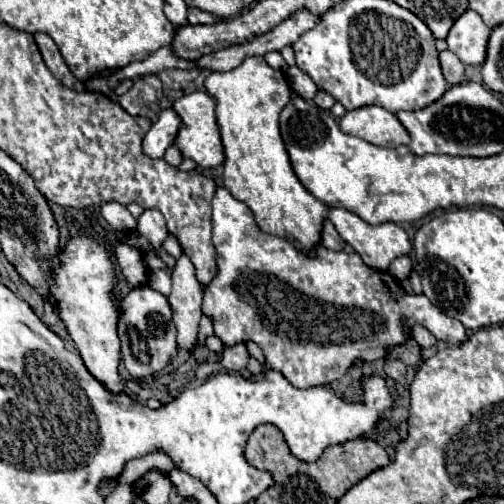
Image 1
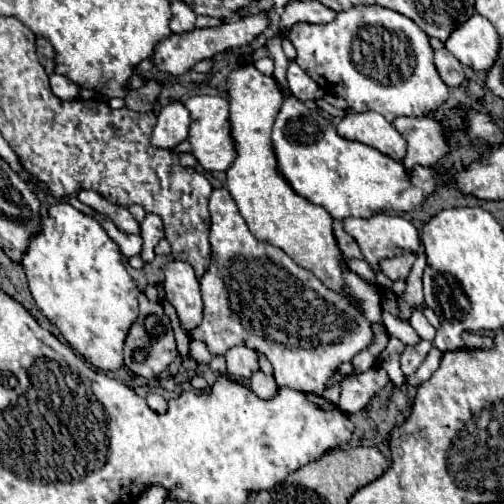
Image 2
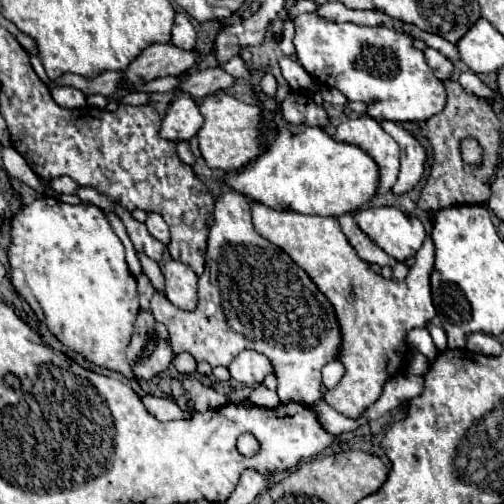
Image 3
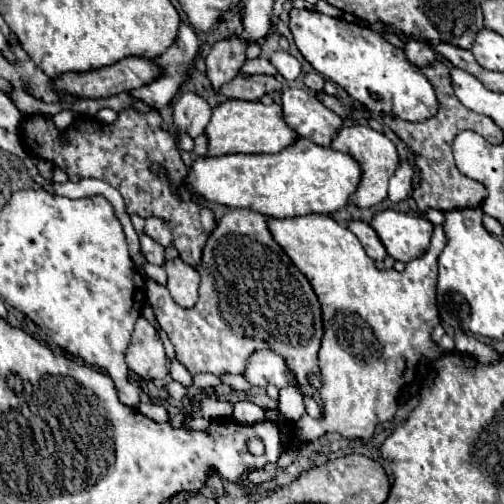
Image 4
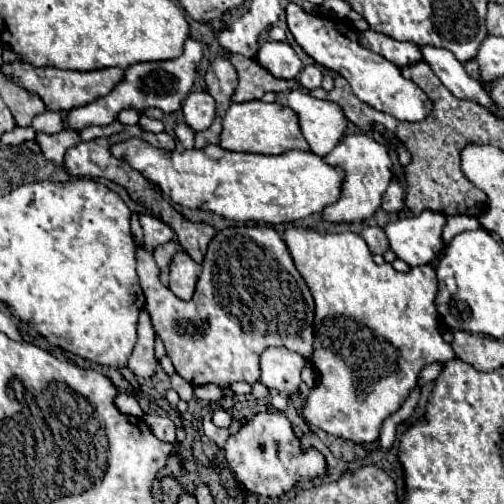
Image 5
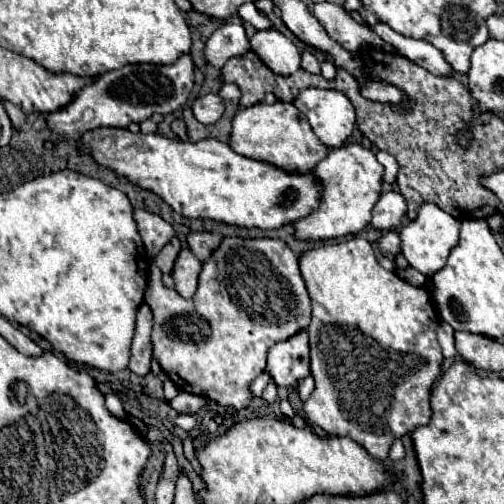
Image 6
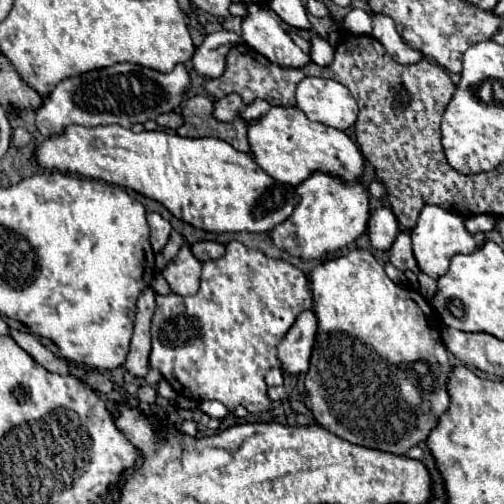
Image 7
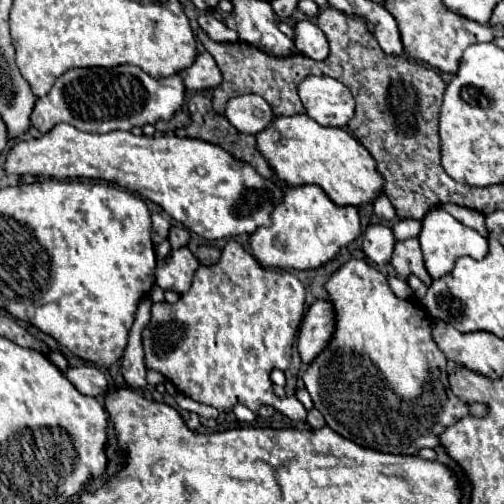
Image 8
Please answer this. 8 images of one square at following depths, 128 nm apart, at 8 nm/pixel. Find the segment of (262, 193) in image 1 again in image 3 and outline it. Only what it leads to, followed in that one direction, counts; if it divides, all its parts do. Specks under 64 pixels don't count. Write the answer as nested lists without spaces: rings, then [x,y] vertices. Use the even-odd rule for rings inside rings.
[[[252,202],[252,222],[256,232],[270,240],[272,244],[280,246],[318,286],[318,290],[328,298],[336,312],[336,320],[340,326],[340,352],[338,360],[344,364],[344,376],[342,380],[332,388],[326,390],[324,402],[332,406],[336,412],[348,416],[348,418],[360,418],[382,394],[382,388],[388,378],[396,374],[406,372],[406,334],[412,328],[424,328],[432,322],[436,316],[432,294],[430,294],[430,274],[434,270],[434,240],[428,236],[424,240],[424,246],[414,256],[414,264],[408,268],[408,274],[402,282],[386,280],[374,270],[370,270],[370,264],[364,262],[358,252],[352,248],[348,238],[344,236],[340,224],[332,216],[318,216],[318,214],[298,214],[298,212],[278,212],[264,204]]]

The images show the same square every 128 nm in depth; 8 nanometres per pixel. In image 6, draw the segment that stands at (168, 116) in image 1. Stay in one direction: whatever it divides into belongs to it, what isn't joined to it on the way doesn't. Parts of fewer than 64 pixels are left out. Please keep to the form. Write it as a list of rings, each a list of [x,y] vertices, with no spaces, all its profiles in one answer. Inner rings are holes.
[[[206,94],[202,98],[196,98],[192,104],[194,116],[202,124],[214,124],[224,114],[224,100],[218,94]]]

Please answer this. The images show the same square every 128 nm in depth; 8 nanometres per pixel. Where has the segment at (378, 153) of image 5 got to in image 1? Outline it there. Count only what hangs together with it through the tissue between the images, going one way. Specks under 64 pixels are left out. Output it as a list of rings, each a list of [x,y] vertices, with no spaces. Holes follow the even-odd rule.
[[[364,106],[346,112],[340,118],[340,130],[358,136],[374,146],[396,148],[400,144],[410,144],[410,136],[400,120],[380,106]]]

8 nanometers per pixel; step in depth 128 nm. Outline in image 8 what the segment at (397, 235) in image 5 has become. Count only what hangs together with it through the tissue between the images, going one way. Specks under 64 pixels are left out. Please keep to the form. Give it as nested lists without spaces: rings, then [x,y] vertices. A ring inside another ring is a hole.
[[[432,208],[424,220],[422,220],[422,232],[420,232],[420,246],[422,246],[422,254],[424,254],[424,262],[426,262],[426,270],[430,274],[430,278],[440,278],[444,274],[448,274],[454,268],[454,262],[460,256],[472,256],[476,260],[484,258],[488,254],[488,240],[484,236],[480,236],[476,230],[464,226],[460,220],[456,220],[452,214],[448,214],[442,208]]]

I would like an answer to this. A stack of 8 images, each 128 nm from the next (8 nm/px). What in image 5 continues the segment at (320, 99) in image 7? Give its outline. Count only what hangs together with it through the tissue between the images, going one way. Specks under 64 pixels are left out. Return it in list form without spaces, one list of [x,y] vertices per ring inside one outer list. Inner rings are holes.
[[[292,90],[288,106],[298,114],[302,134],[314,154],[326,156],[342,140],[348,118],[340,104],[314,98],[304,90]]]

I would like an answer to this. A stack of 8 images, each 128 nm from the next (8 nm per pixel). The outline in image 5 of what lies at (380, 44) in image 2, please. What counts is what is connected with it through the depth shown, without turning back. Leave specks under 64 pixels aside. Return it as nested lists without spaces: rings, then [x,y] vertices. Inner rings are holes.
[[[290,2],[286,6],[286,22],[302,50],[318,64],[344,76],[350,82],[352,92],[368,106],[406,122],[420,122],[432,110],[432,102],[422,88],[400,76],[400,68],[396,64],[384,60],[384,56],[376,56],[376,52],[368,52],[368,48],[360,48],[356,40],[356,28],[348,20],[328,20],[320,14],[308,14],[298,4]]]

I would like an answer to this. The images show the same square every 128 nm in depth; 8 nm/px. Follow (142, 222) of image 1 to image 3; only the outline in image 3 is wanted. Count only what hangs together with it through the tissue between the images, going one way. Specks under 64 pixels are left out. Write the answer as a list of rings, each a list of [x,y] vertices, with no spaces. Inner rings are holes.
[[[148,214],[148,220],[146,220],[146,228],[148,232],[158,238],[162,244],[168,244],[170,240],[170,230],[168,230],[168,224],[164,222],[164,218],[160,214]],[[146,276],[138,278],[138,294],[140,294],[140,308],[150,312],[150,298],[154,294],[154,286],[150,284],[150,280]]]

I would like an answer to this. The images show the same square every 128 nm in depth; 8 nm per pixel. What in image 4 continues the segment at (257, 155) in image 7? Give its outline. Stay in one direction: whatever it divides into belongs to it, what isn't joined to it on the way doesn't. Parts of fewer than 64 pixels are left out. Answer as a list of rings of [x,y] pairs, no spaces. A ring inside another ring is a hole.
[[[224,100],[212,110],[212,120],[206,128],[208,134],[208,156],[222,156],[222,154],[276,154],[290,146],[298,134],[284,122],[282,108],[278,104],[262,104],[262,102],[244,102],[244,100]]]

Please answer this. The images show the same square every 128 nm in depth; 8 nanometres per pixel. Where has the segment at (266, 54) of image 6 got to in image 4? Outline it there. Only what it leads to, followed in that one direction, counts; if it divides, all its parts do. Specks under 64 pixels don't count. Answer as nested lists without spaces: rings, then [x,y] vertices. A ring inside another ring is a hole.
[[[284,50],[274,52],[274,54],[270,56],[270,62],[272,62],[272,66],[278,70],[278,74],[280,74],[284,80],[288,80],[288,82],[296,80],[296,78],[302,74],[300,62],[298,62],[292,54],[288,54],[288,52],[284,52]]]

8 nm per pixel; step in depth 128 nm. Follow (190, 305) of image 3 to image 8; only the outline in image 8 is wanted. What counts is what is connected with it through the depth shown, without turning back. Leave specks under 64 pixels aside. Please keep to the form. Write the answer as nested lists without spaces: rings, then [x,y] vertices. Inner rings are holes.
[[[188,248],[170,250],[170,254],[158,262],[156,284],[162,290],[174,290],[178,294],[184,294],[188,292],[192,276],[198,270],[198,266],[200,262]]]

